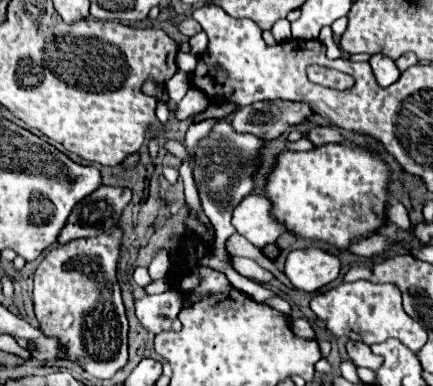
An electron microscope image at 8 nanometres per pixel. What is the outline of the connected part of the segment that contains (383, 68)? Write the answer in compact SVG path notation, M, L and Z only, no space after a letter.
M374 55L370 59L370 65L374 69L374 75L376 75L376 81L378 81L380 87L388 87L388 85L392 85L392 83L396 83L400 79L400 69L388 57Z

